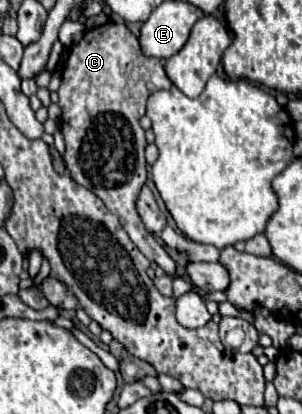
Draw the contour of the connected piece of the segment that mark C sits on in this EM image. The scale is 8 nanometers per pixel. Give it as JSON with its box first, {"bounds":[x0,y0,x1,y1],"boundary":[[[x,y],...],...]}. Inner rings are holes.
{"bounds":[59,23,177,277],"boundary":[[[107,23],[89,29],[83,39],[73,45],[63,69],[59,107],[63,111],[61,131],[67,145],[63,159],[71,177],[93,191],[105,207],[119,217],[131,241],[149,261],[155,261],[169,277],[177,277],[177,263],[155,241],[153,233],[145,229],[135,211],[135,199],[147,181],[147,141],[139,119],[145,115],[147,97],[171,85],[165,73],[165,61],[145,57],[137,37],[123,23]]]}

